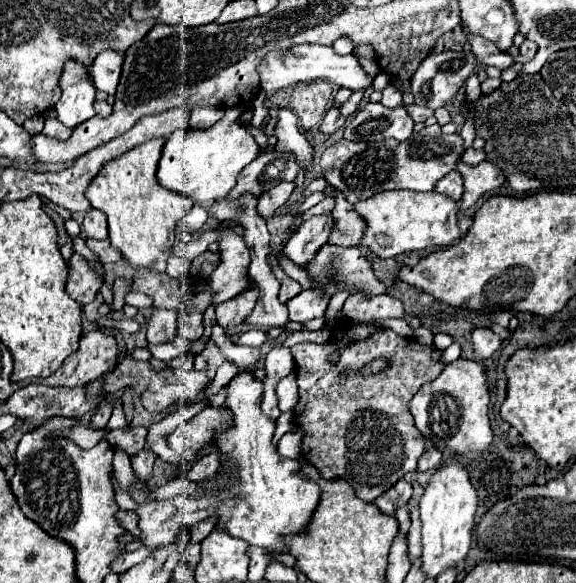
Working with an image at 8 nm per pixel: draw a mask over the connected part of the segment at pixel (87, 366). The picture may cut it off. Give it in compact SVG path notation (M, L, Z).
M91 331L81 337L79 349L65 359L63 367L57 373L49 377L37 377L35 381L49 387L85 385L109 373L115 367L115 361L117 361L115 337L105 335L101 331Z

